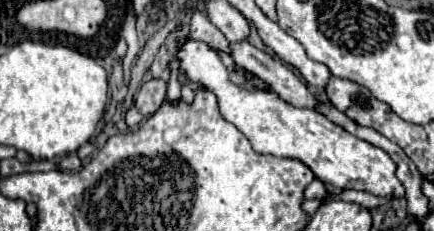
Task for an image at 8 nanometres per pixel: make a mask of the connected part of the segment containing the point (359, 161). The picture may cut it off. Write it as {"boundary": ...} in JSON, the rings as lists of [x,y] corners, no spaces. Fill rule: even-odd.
{"boundary":[[[197,39],[177,41],[177,51],[173,57],[179,61],[179,71],[187,81],[201,85],[217,97],[223,119],[233,123],[251,141],[257,153],[297,159],[305,163],[319,181],[333,185],[335,189],[359,189],[391,199],[405,197],[403,183],[399,183],[395,175],[395,163],[383,149],[347,133],[343,127],[331,123],[317,111],[307,111],[303,107],[291,107],[291,103],[283,103],[275,91],[245,89],[231,83],[229,69],[223,65],[219,53],[209,43]]]}

